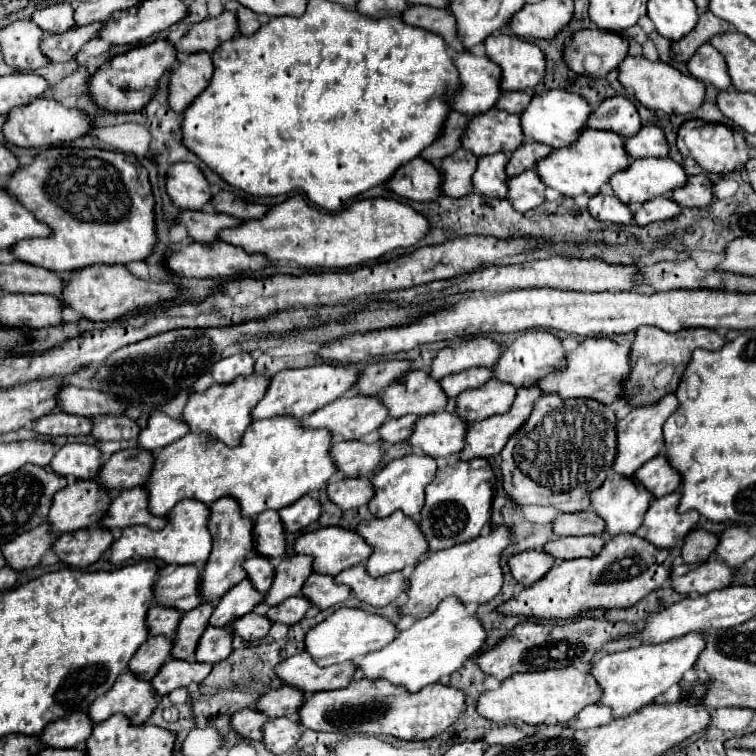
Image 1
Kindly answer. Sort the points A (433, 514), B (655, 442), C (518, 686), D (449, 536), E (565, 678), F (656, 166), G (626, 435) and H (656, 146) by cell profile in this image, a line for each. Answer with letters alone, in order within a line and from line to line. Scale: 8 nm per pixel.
A D
B G
C E
F
H

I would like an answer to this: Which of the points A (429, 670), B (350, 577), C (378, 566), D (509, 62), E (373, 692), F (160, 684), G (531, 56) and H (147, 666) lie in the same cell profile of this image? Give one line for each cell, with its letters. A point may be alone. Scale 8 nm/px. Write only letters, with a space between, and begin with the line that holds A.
A
B
C
D G
E
F
H

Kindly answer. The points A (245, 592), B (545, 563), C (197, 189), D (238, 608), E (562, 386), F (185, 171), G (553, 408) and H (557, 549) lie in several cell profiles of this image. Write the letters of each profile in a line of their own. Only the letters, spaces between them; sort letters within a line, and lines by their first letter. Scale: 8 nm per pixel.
A D
B
C F
E
G
H

